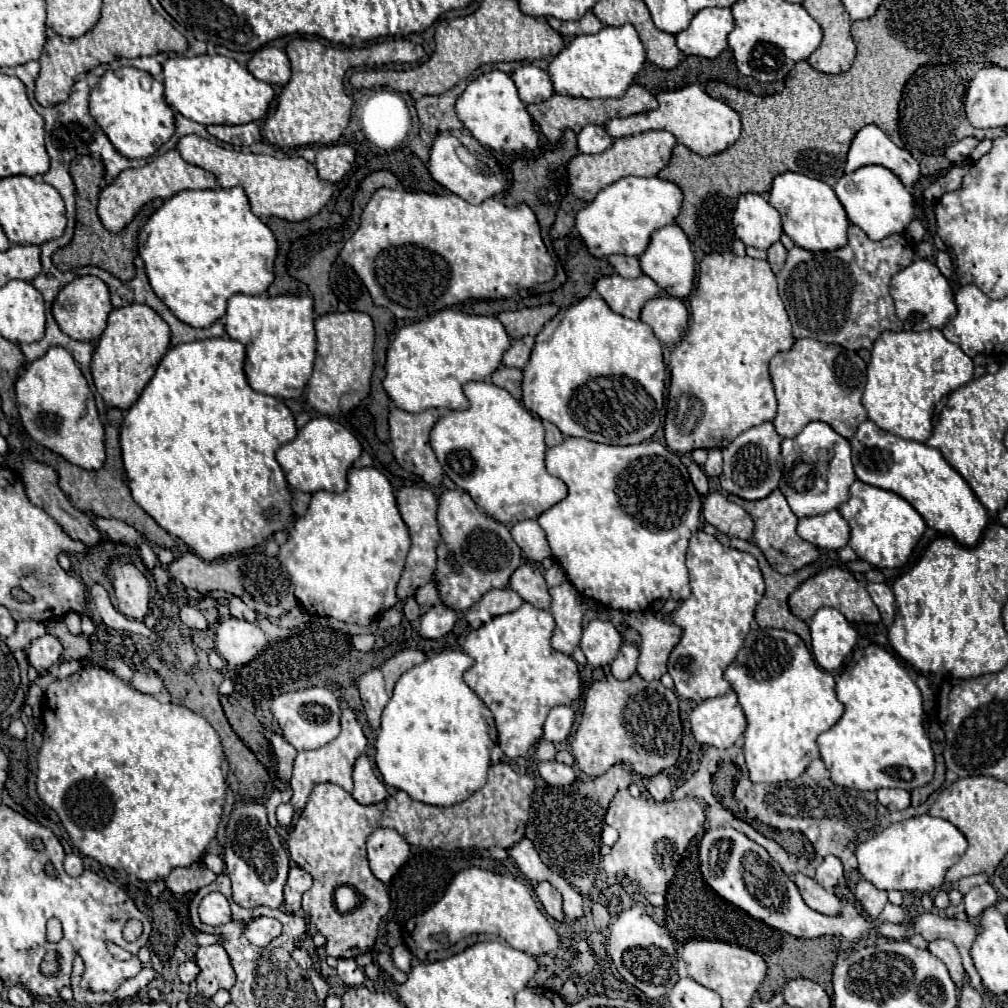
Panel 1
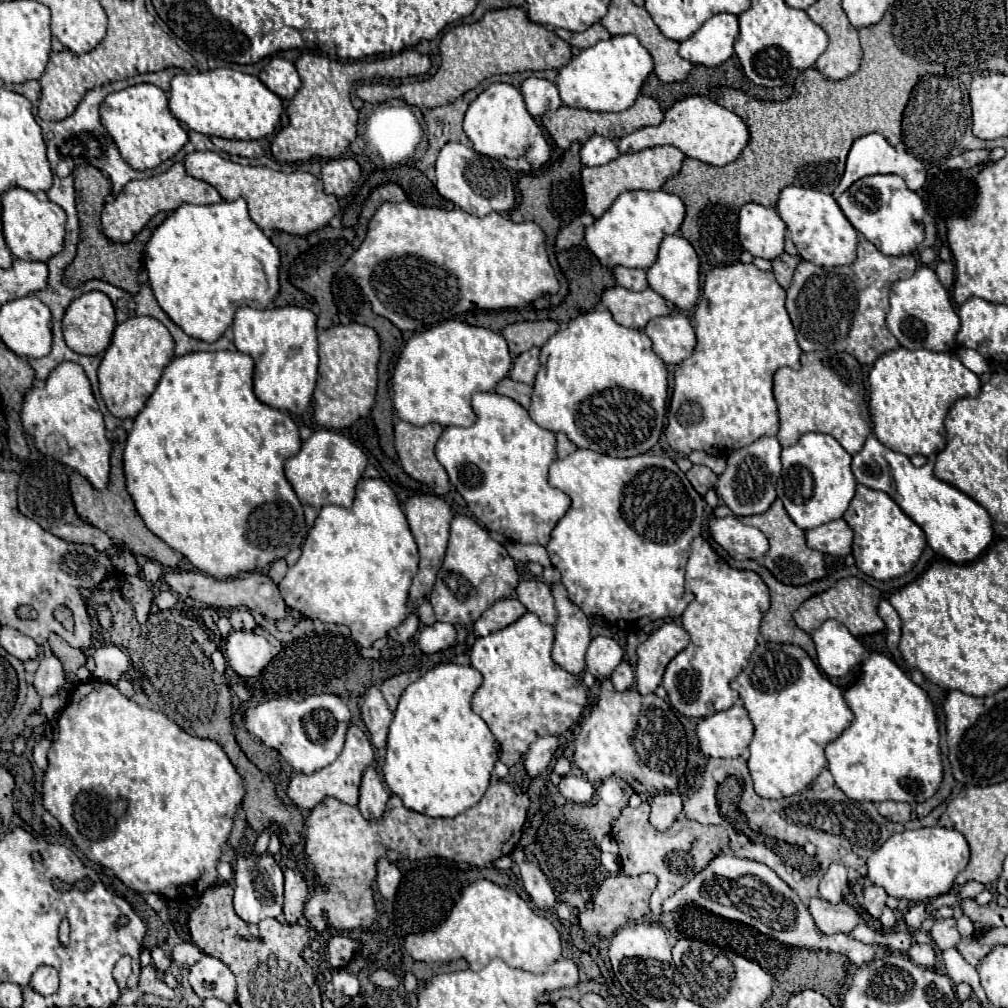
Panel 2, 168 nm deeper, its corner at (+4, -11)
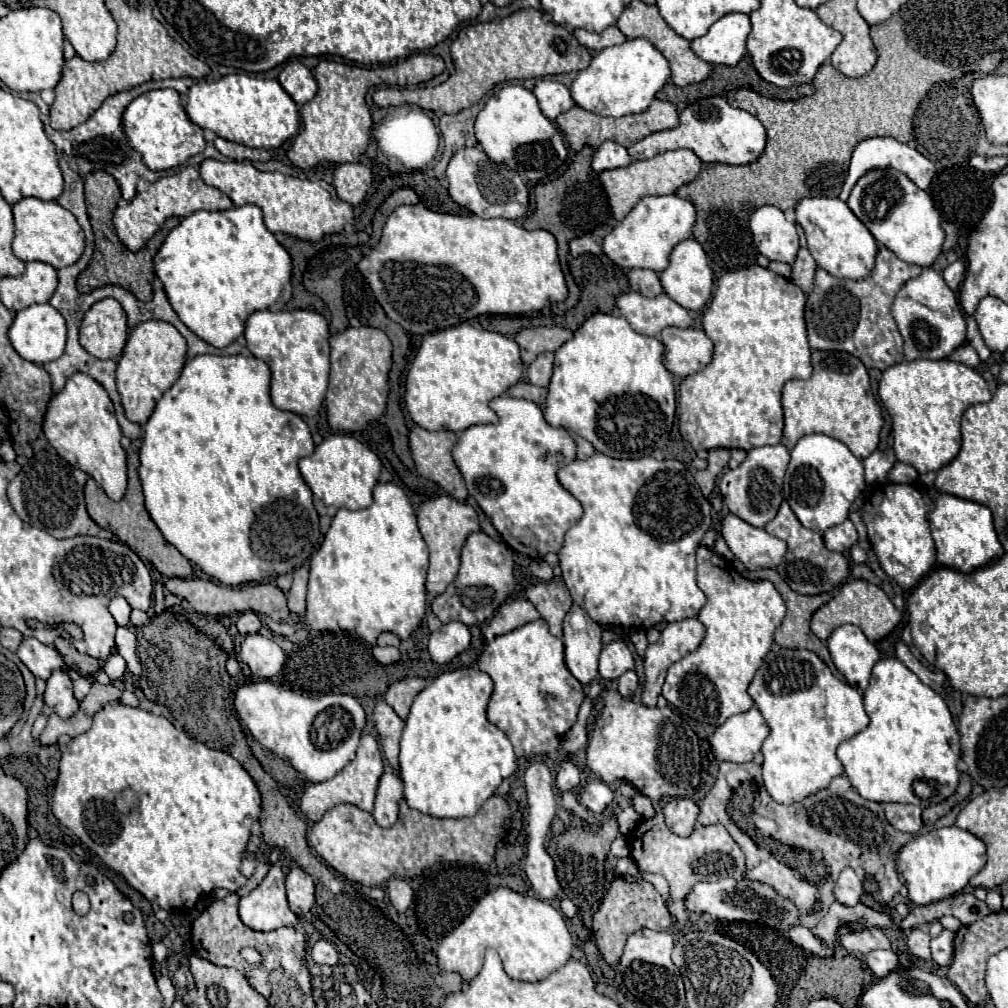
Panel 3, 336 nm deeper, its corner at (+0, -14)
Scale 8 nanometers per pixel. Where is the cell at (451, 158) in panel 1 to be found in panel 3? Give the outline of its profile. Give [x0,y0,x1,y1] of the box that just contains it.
[447,148,529,220]

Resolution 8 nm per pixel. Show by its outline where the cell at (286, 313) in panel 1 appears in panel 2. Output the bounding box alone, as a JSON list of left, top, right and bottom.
[233,307,317,415]

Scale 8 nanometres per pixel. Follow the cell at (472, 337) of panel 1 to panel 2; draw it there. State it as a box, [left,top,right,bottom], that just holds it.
[391,321,511,427]

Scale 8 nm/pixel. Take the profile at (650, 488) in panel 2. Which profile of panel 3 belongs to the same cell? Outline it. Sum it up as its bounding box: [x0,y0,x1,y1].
[559,452,711,628]

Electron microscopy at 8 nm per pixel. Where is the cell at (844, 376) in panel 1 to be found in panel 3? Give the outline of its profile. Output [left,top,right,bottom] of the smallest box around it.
[781,350,883,460]

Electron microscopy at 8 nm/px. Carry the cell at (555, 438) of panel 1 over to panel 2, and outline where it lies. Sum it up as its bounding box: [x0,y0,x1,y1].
[555,433,577,459]

